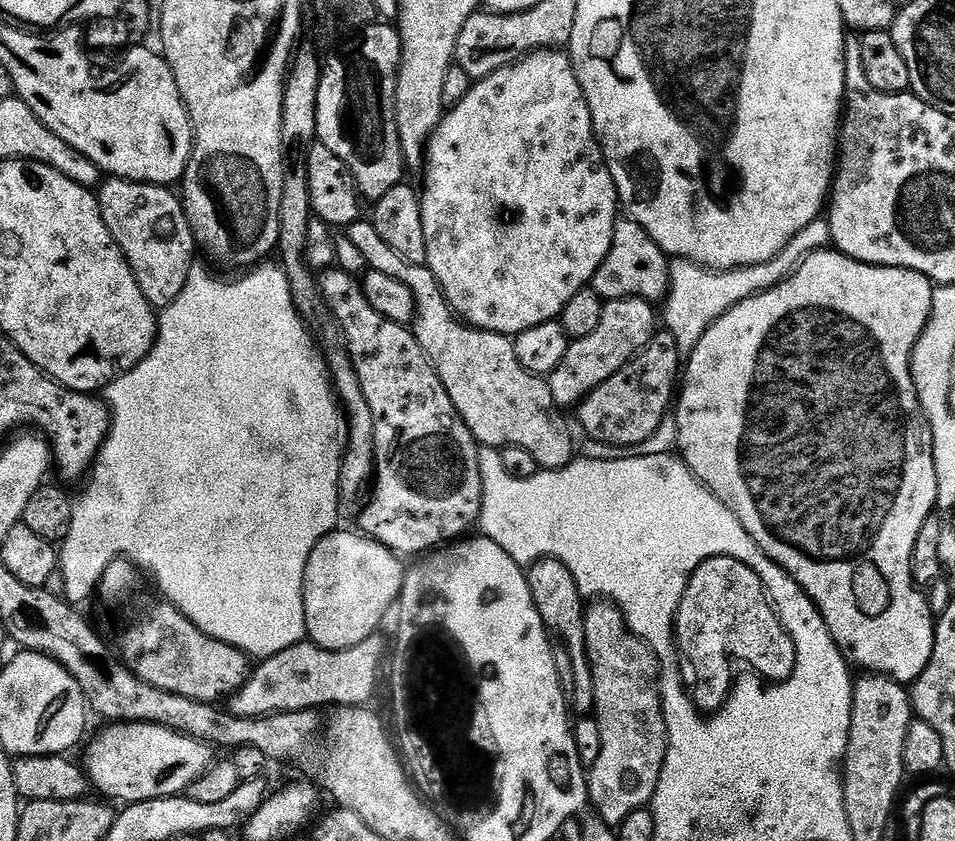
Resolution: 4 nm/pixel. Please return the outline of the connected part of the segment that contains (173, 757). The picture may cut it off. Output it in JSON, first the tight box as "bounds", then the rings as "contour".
{"bounds":[86,723,214,804],"contour":[[[113,723],[109,732],[88,748],[86,775],[91,787],[96,788],[109,801],[120,800],[124,804],[146,802],[150,798],[166,798],[187,793],[192,785],[208,773],[214,763],[214,749],[175,732],[161,724],[121,724]]]}

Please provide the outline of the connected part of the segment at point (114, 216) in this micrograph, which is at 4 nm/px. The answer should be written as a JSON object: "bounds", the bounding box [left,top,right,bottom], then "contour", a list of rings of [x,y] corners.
{"bounds":[98,178,198,310],"contour":[[[119,178],[105,179],[98,188],[102,218],[114,238],[114,242],[120,247],[126,258],[126,262],[138,282],[138,290],[142,290],[146,302],[150,302],[157,310],[169,308],[174,302],[174,298],[178,298],[178,294],[182,294],[182,286],[186,286],[186,278],[190,278],[192,265],[198,260],[196,236],[192,233],[192,227],[188,225],[181,197],[177,193],[175,196],[172,192],[175,191],[159,184],[136,184],[133,180]]]}

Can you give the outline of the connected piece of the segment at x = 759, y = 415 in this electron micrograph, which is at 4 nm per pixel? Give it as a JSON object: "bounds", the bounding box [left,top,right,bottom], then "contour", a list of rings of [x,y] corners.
{"bounds":[674,250,938,682],"contour":[[[829,250],[829,252],[816,252],[813,256],[808,256],[800,264],[800,269],[796,273],[779,281],[772,288],[764,292],[751,296],[748,300],[743,300],[738,306],[734,306],[722,318],[715,320],[706,330],[704,337],[698,342],[698,346],[687,357],[686,367],[682,372],[682,387],[678,392],[678,399],[674,404],[674,417],[677,422],[678,430],[678,452],[688,468],[696,475],[697,480],[712,493],[717,496],[721,502],[732,511],[734,518],[754,538],[756,545],[762,549],[772,561],[780,567],[783,572],[788,573],[796,585],[799,586],[807,596],[816,604],[816,608],[822,614],[834,642],[840,647],[840,652],[844,655],[849,665],[856,664],[868,674],[877,676],[891,676],[893,680],[901,682],[911,682],[917,676],[926,670],[930,662],[930,654],[934,650],[934,638],[936,637],[936,626],[934,623],[934,612],[928,605],[928,600],[923,596],[921,589],[912,578],[912,551],[914,542],[918,538],[918,530],[922,530],[922,522],[926,522],[928,516],[933,515],[936,508],[936,499],[938,498],[938,474],[936,473],[936,463],[934,462],[934,450],[932,449],[932,429],[928,426],[928,420],[924,417],[924,411],[920,408],[920,399],[916,393],[916,387],[912,381],[912,351],[916,349],[916,343],[920,340],[924,327],[928,325],[928,316],[932,313],[932,293],[934,285],[932,281],[926,279],[922,274],[914,270],[905,268],[879,268],[876,264],[863,264],[857,260],[844,256],[841,252]]]}

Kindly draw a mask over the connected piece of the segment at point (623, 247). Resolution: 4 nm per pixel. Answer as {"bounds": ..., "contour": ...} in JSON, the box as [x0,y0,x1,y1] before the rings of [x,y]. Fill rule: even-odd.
{"bounds":[590,218,669,302],"contour":[[[620,218],[614,226],[610,254],[606,254],[606,262],[598,266],[590,286],[605,302],[609,300],[660,302],[668,294],[669,271],[669,257],[654,242],[654,238],[650,238],[646,230],[642,230],[637,220]]]}

